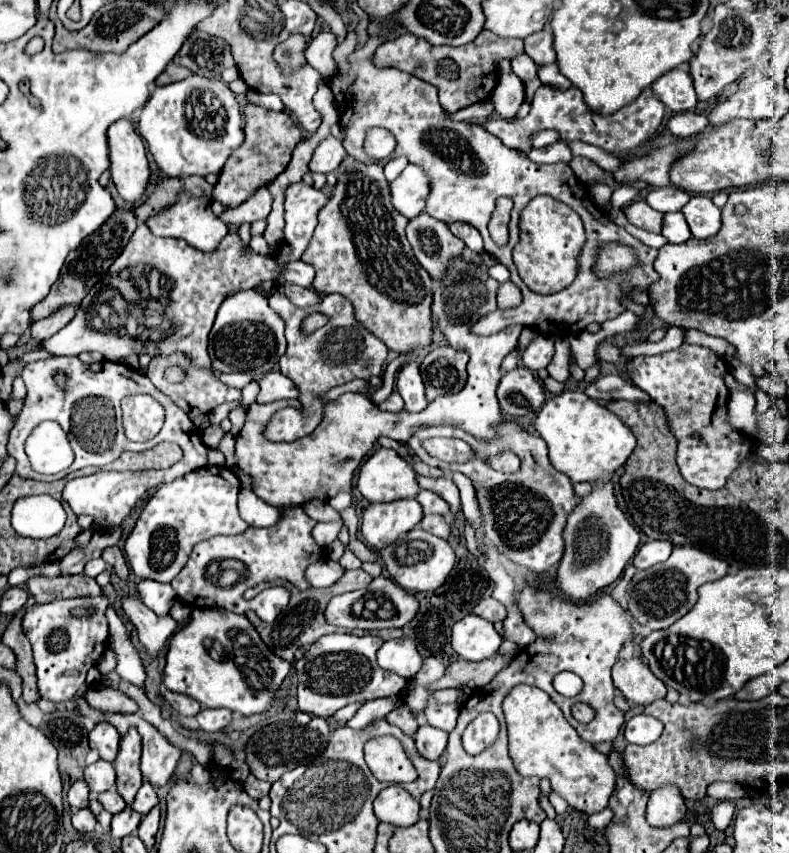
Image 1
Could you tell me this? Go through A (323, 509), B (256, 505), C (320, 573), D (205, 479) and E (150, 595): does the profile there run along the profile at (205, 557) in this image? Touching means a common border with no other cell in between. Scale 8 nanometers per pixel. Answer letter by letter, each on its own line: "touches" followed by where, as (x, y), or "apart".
A: touches (308, 515)
B: touches (270, 525)
C: touches (305, 570)
D: touches (202, 541)
E: touches (174, 590)

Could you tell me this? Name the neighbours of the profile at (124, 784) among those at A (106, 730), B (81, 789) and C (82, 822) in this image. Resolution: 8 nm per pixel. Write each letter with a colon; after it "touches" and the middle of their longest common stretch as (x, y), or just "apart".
A: touches (118, 749)
B: apart
C: apart

